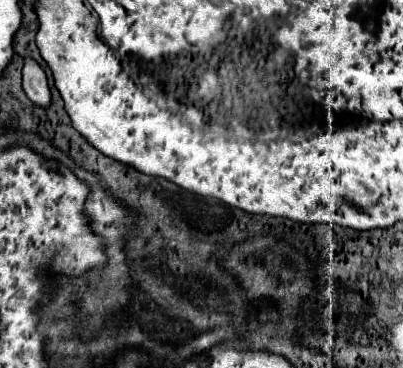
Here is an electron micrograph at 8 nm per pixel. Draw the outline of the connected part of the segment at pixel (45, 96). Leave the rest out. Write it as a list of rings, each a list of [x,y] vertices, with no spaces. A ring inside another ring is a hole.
[[[24,57],[24,69],[22,69],[22,87],[24,93],[28,95],[28,99],[36,105],[50,105],[50,91],[48,91],[48,79],[46,73],[42,71],[42,67],[32,59],[32,57]]]

